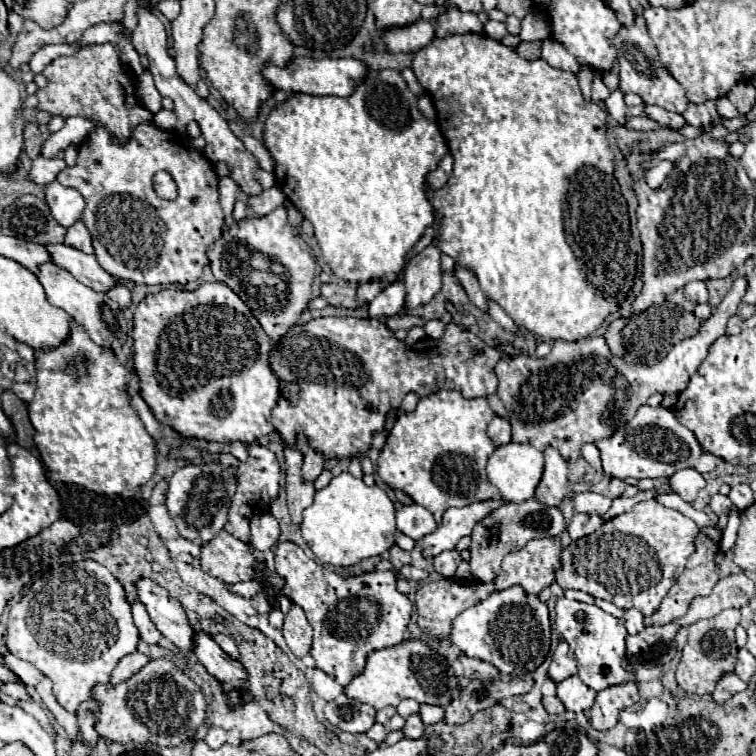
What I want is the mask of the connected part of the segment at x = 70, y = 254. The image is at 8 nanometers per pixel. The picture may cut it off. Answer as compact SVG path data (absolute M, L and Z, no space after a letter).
M57 244L57 246L45 246L53 258L53 262L61 268L65 268L69 274L73 274L81 284L93 288L95 292L107 292L117 284L117 278L105 272L95 256L89 256L81 250L73 250L71 246Z

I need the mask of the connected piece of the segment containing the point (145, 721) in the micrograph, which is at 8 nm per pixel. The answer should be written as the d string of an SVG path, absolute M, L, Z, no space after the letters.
M151 660L133 678L109 690L107 684L93 688L93 698L101 698L101 714L97 716L97 732L119 744L141 742L159 746L179 746L197 732L205 722L205 698L199 686L185 676L171 660Z

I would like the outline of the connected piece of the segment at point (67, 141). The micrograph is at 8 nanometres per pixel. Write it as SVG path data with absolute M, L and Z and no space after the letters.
M79 116L68 117L65 120L65 126L55 134L51 134L49 140L43 144L41 156L43 158L55 158L59 150L65 150L71 144L75 144L75 146L81 144L91 130L93 130L93 122L89 122L89 119Z

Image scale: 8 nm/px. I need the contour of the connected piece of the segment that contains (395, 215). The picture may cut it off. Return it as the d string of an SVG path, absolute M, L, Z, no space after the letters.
M395 70L369 72L347 98L297 94L267 118L265 148L275 160L277 186L313 224L321 258L331 272L357 284L373 280L395 282L413 246L435 220L425 178L447 154L441 130L419 112L417 96L409 92L401 74Z

